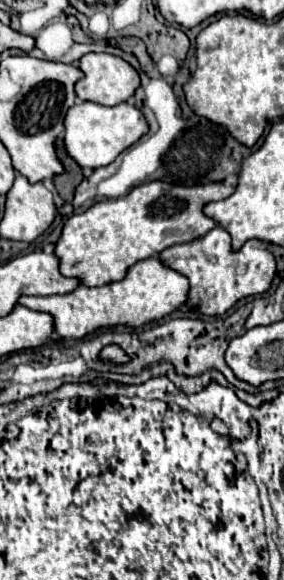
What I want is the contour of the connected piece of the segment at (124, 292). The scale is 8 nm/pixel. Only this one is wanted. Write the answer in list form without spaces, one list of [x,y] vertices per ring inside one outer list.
[[[149,257],[129,267],[127,275],[121,281],[107,283],[101,287],[79,285],[75,291],[65,295],[47,295],[47,297],[21,295],[19,303],[33,311],[49,313],[53,317],[53,329],[59,337],[83,339],[85,335],[101,327],[115,327],[115,325],[139,327],[143,323],[163,319],[165,315],[173,313],[179,305],[187,301],[187,291],[189,291],[189,279],[185,275],[161,265],[157,257]]]

